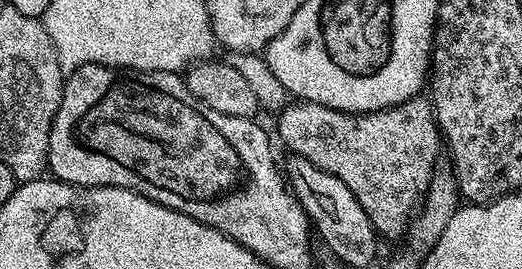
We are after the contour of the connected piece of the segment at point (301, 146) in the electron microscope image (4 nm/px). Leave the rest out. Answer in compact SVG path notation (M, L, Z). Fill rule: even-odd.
M415 97L383 111L361 113L294 101L277 112L278 135L287 152L312 161L332 177L340 177L352 189L383 240L401 240L439 166L438 150L444 147L434 104L422 98Z

